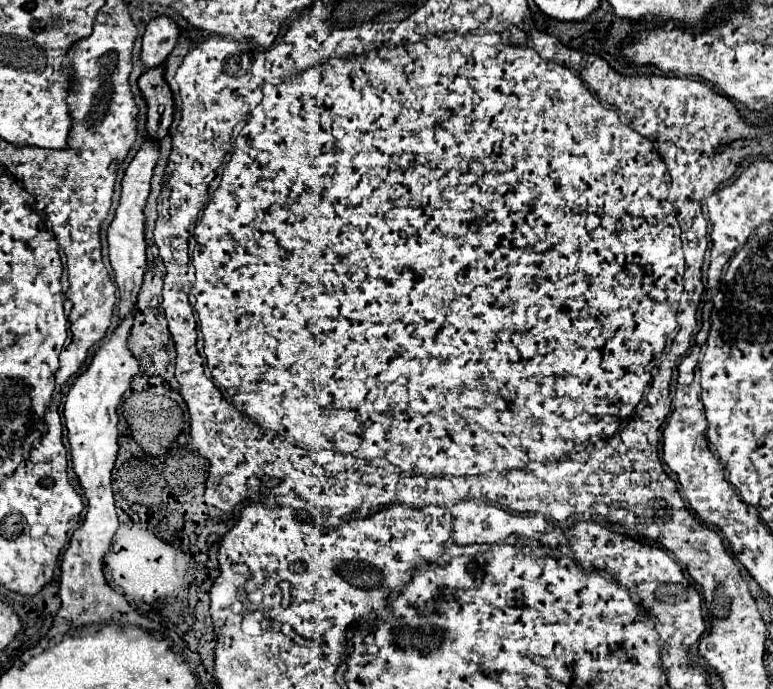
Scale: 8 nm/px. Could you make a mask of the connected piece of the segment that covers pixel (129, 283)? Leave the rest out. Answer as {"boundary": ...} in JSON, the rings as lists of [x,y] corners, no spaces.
{"boundary":[[[145,140],[141,150],[135,154],[135,158],[129,162],[125,176],[121,180],[121,200],[115,210],[115,220],[109,226],[109,258],[111,266],[115,270],[115,282],[119,288],[119,322],[125,320],[131,312],[135,312],[137,306],[137,294],[143,284],[143,276],[147,270],[147,256],[145,256],[145,214],[143,206],[149,196],[149,182],[153,176],[153,168],[159,156],[159,144],[153,140]]]}

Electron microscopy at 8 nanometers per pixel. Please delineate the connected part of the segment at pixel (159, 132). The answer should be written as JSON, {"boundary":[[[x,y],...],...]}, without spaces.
{"boundary":[[[163,66],[147,70],[139,78],[139,88],[143,100],[147,102],[147,138],[161,138],[167,136],[167,130],[173,122],[173,96],[163,80]]]}

